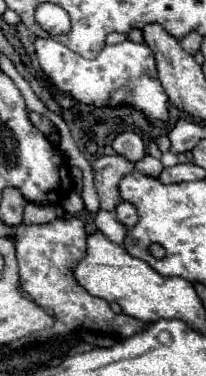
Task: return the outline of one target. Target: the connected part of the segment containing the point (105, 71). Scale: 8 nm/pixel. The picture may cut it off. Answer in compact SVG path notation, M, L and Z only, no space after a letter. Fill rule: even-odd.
M36 38L34 46L42 72L58 90L70 94L74 100L88 106L130 106L140 110L154 126L164 128L168 124L168 96L158 80L154 54L146 44L126 40L122 44L106 46L94 60L82 58L52 38Z

